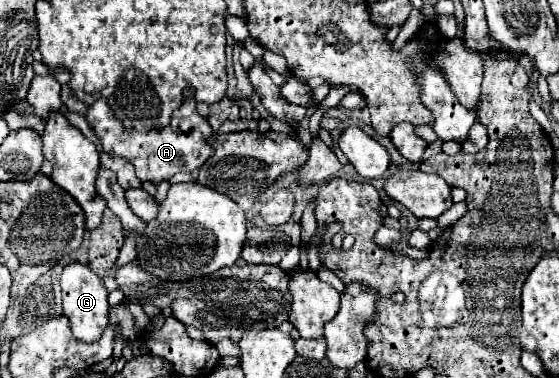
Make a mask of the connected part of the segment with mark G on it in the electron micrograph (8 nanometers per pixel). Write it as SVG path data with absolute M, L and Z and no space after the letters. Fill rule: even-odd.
M73 263L67 265L61 273L61 291L63 291L63 315L69 319L71 333L81 343L95 343L101 339L105 329L109 327L109 303L107 289L87 265Z

